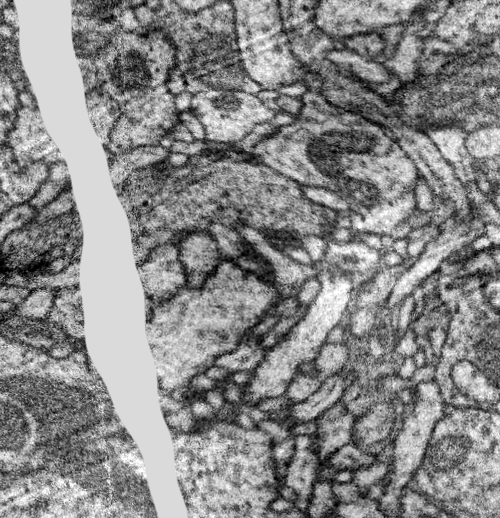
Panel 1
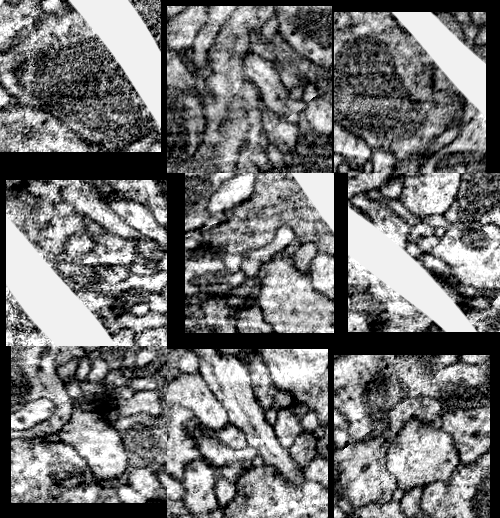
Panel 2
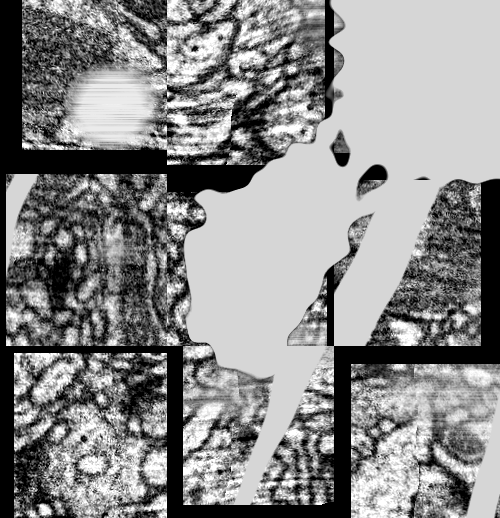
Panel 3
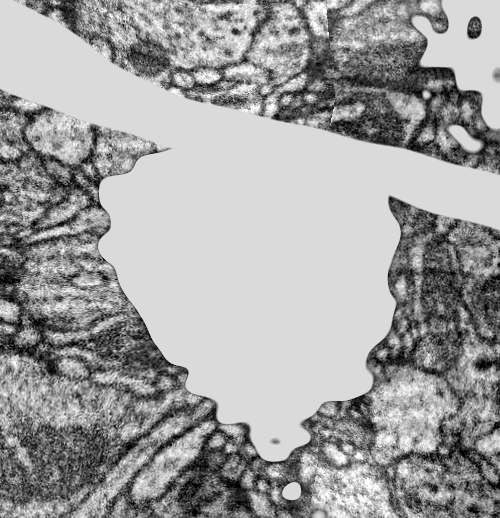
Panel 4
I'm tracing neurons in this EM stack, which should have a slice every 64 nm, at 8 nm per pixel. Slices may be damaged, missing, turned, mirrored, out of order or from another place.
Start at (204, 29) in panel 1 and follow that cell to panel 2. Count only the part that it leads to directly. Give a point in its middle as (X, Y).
(483, 196)

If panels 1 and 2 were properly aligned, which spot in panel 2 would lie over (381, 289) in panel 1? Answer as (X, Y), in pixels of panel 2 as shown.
(307, 146)

